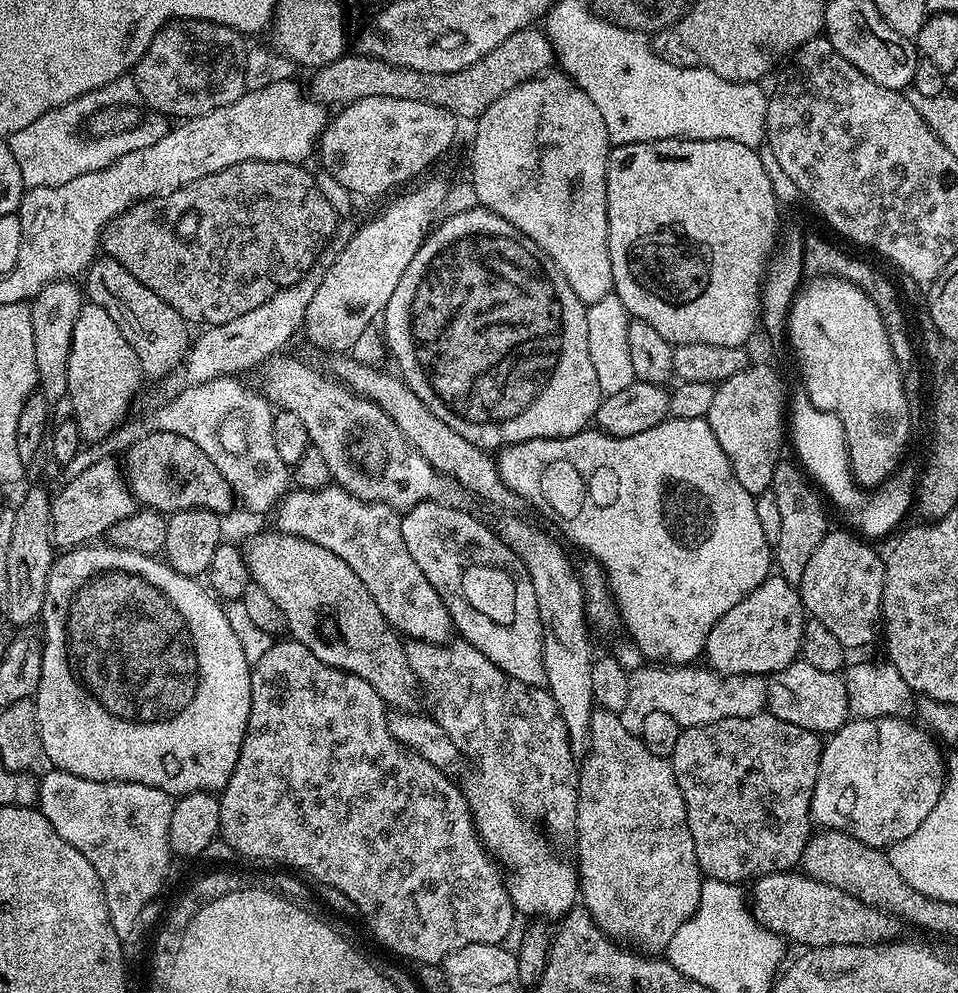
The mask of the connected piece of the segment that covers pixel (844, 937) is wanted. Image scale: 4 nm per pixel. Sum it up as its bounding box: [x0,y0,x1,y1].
[750,870,902,949]

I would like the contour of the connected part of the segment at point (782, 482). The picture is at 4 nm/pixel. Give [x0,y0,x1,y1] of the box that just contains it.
[771,464,830,585]

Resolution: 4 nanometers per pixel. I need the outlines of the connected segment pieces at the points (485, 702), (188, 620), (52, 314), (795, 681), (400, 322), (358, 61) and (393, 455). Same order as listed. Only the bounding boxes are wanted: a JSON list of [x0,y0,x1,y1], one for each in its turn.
[[404,638,580,918],[34,542,252,798],[31,279,86,402],[767,658,850,734],[382,206,602,450],[311,26,554,121],[258,354,458,510]]

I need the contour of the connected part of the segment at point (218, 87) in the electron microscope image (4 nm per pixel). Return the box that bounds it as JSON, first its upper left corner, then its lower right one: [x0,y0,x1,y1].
[135,22,246,118]

